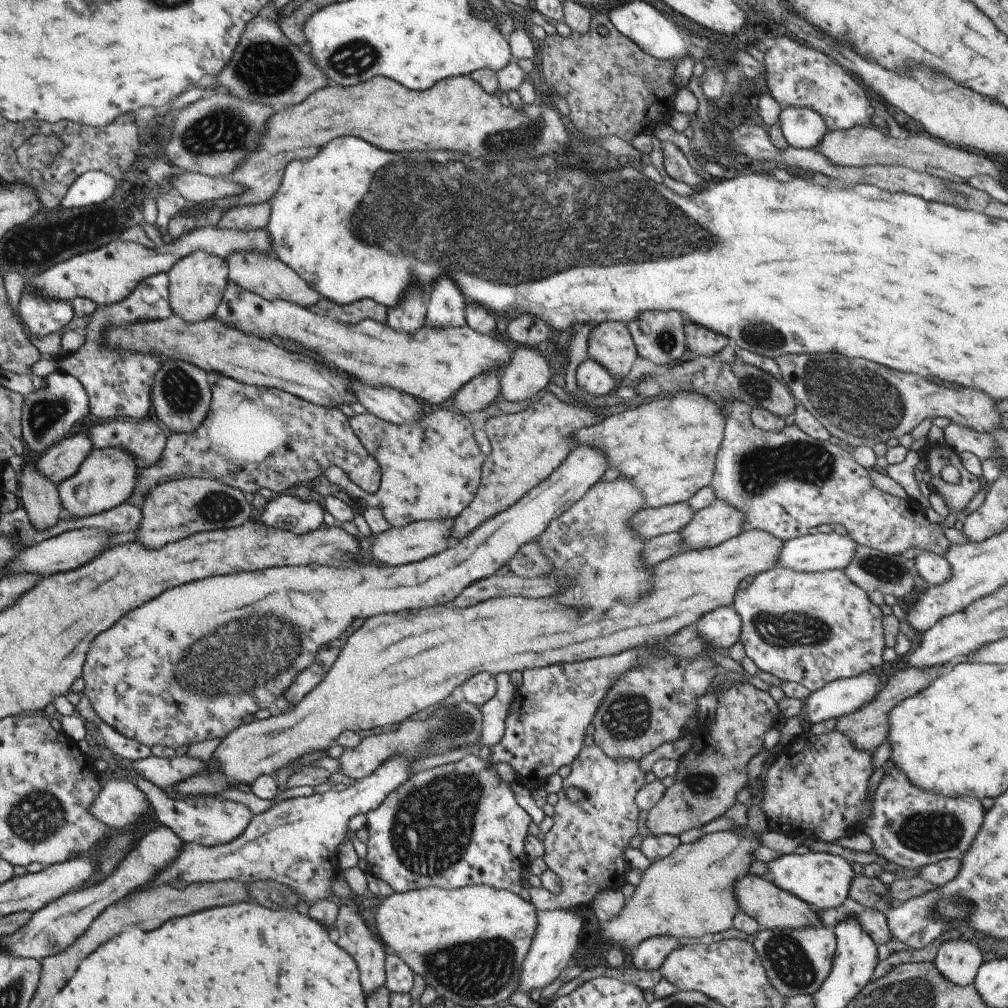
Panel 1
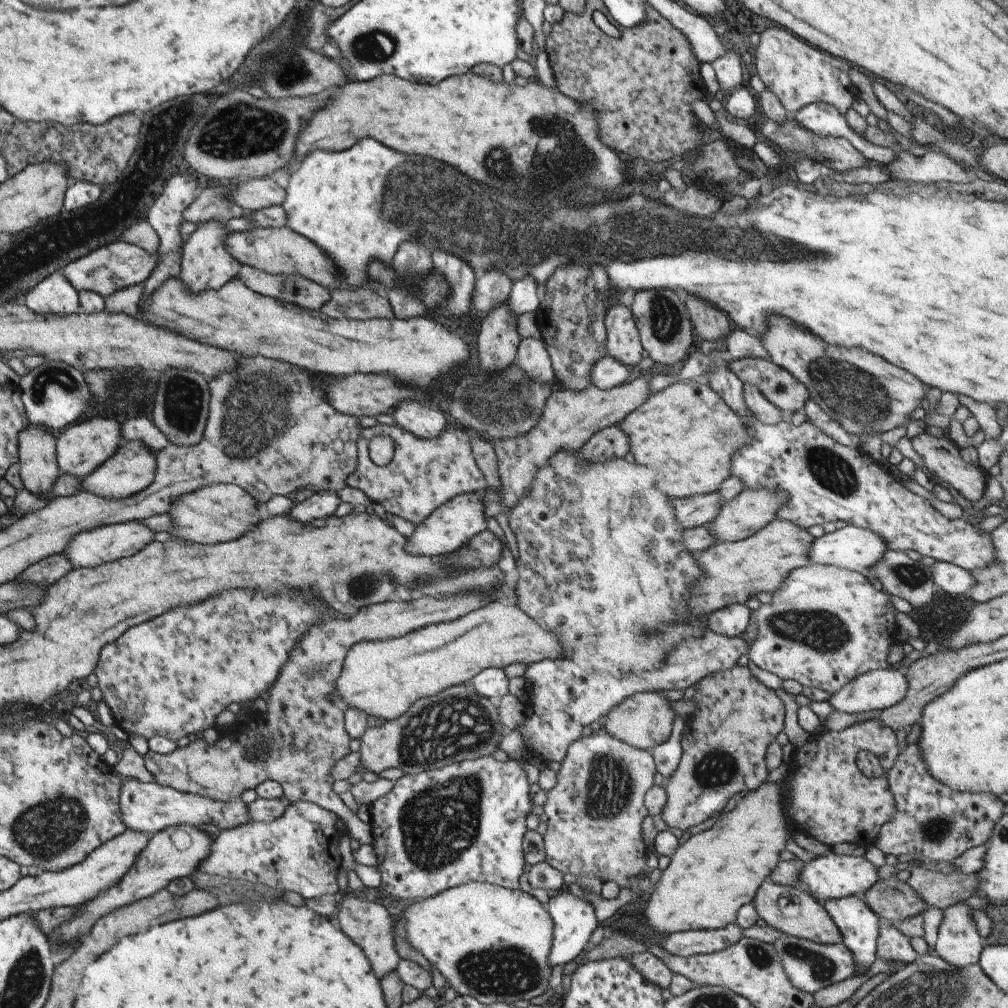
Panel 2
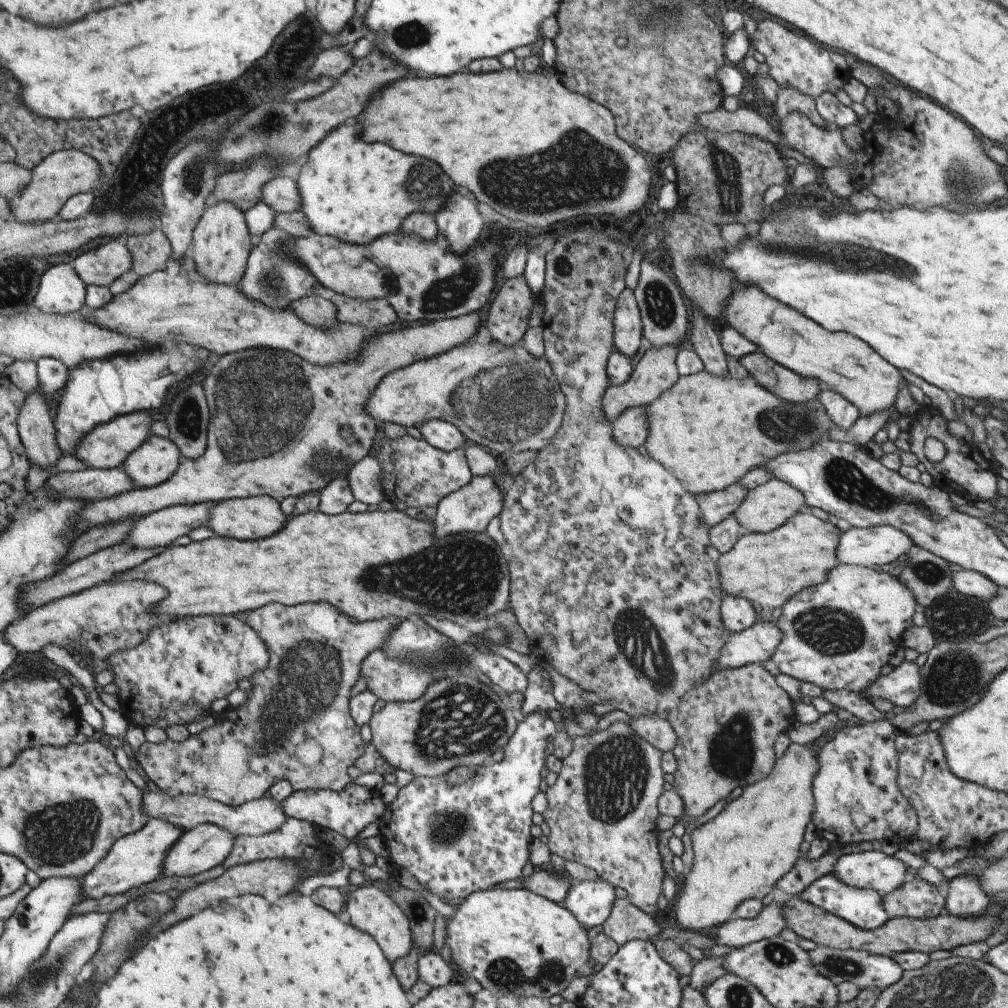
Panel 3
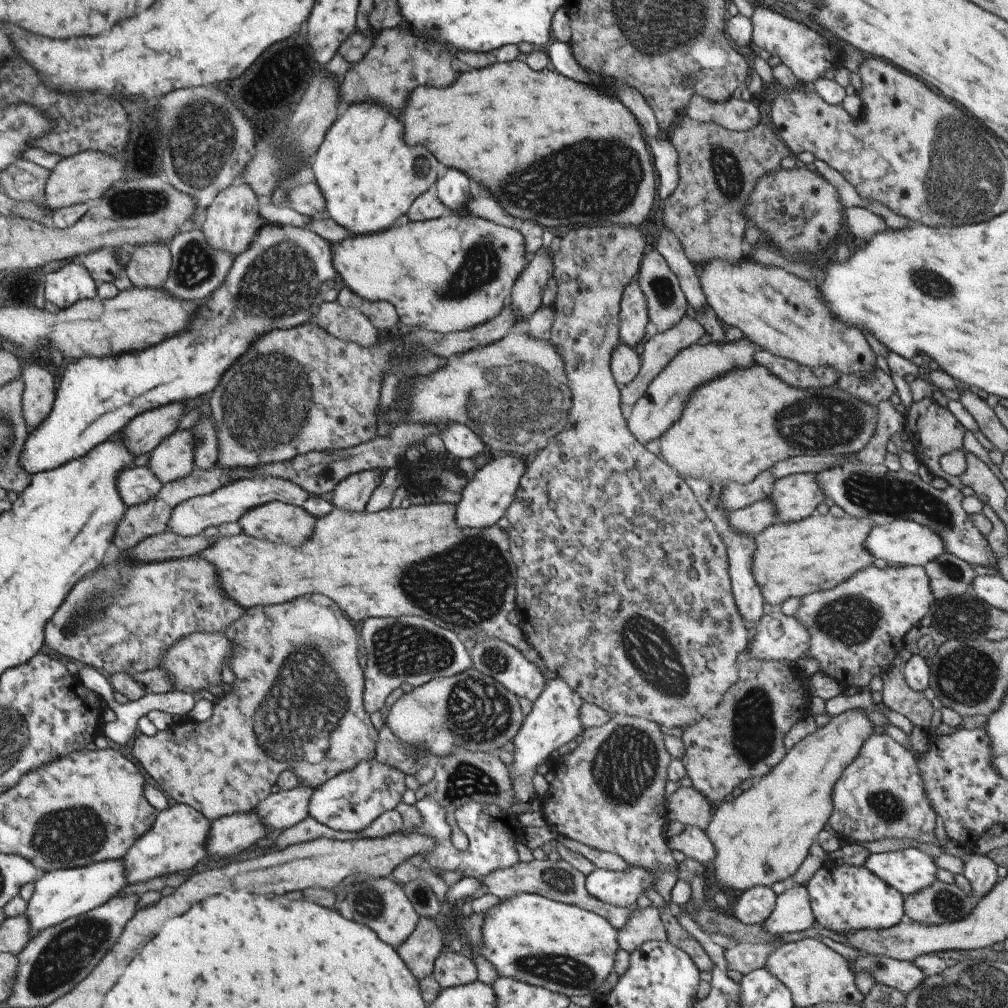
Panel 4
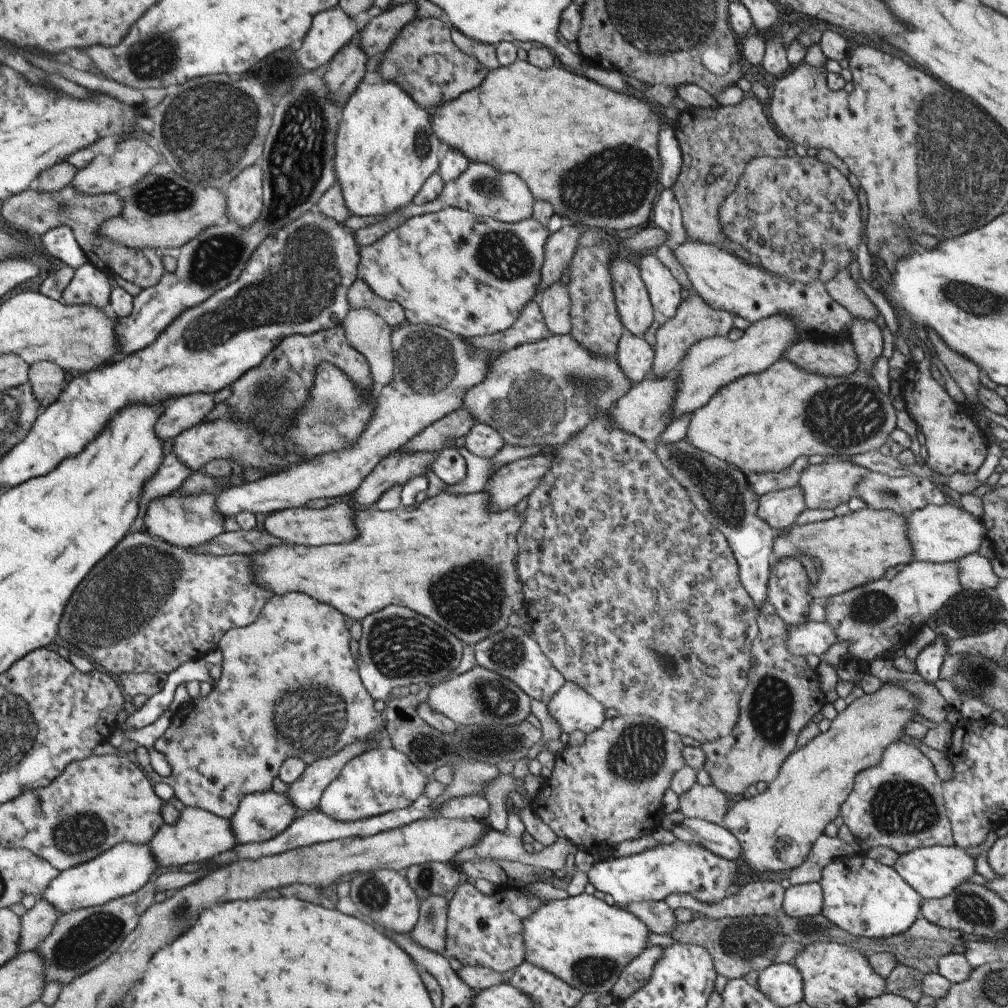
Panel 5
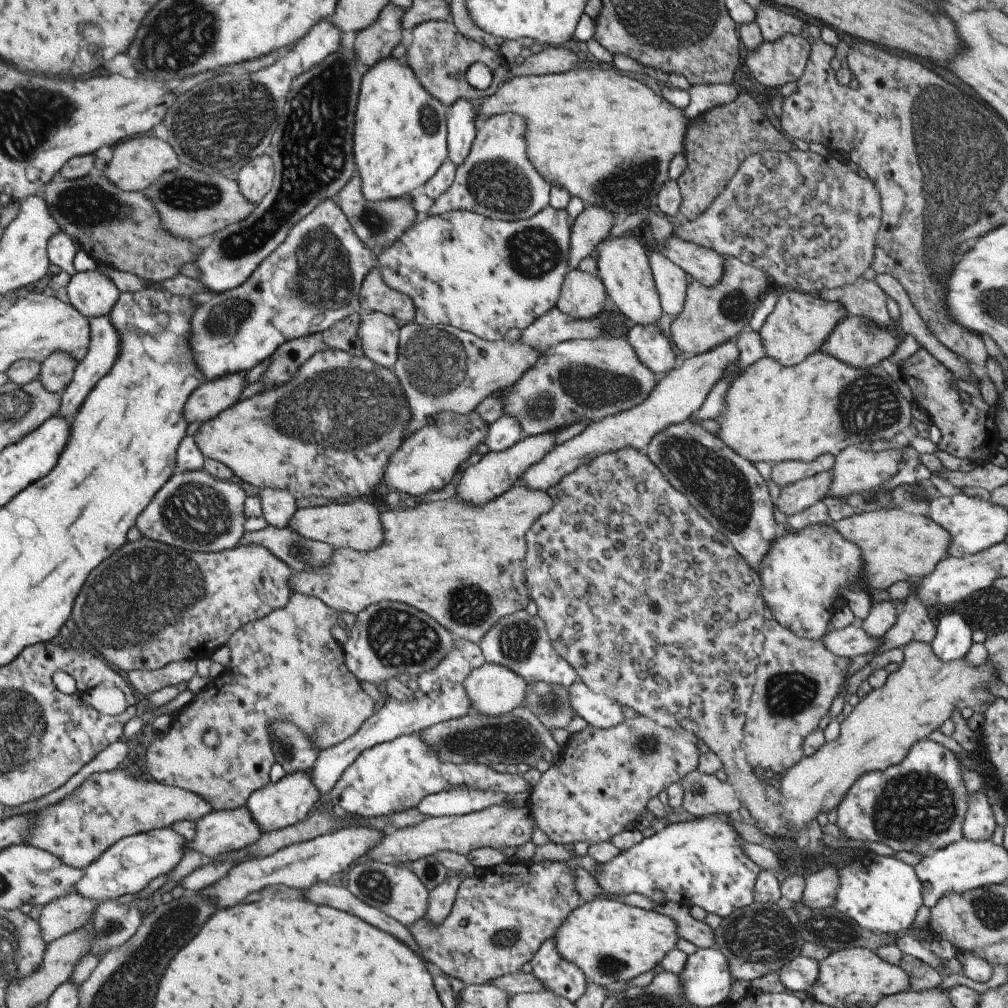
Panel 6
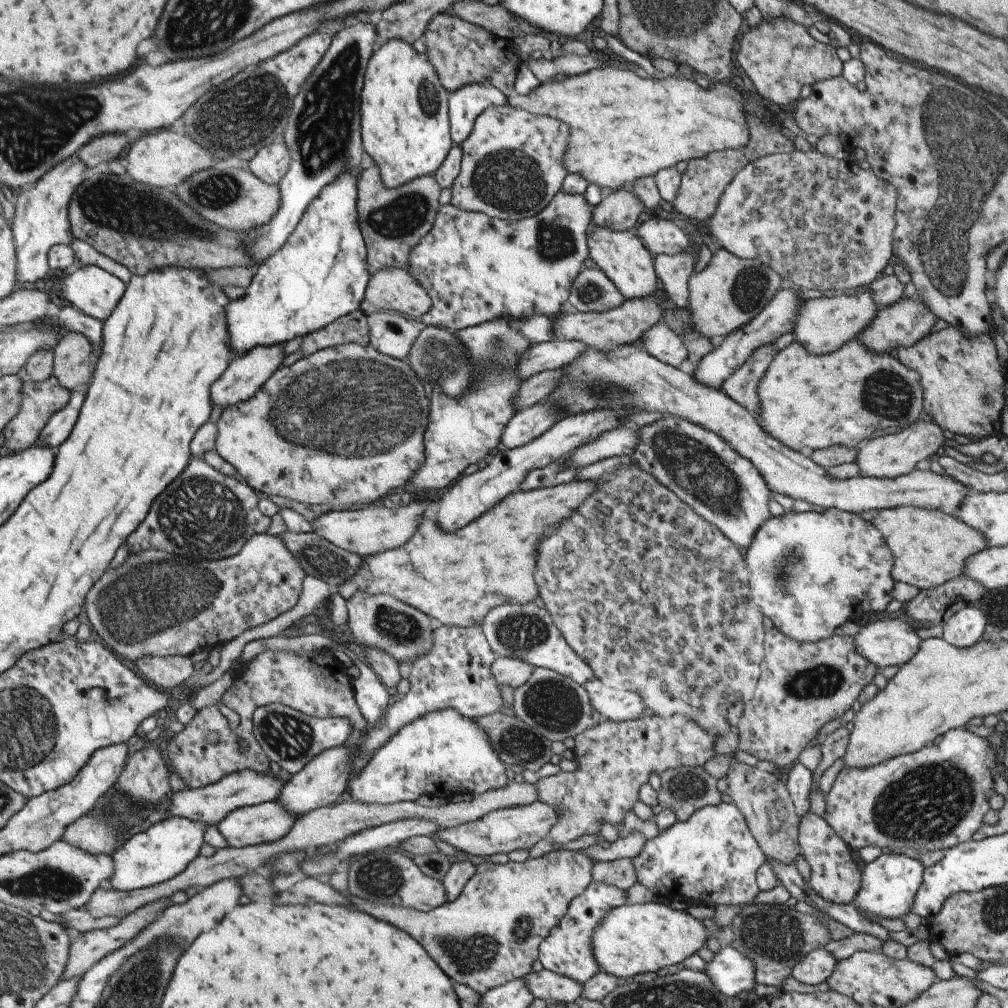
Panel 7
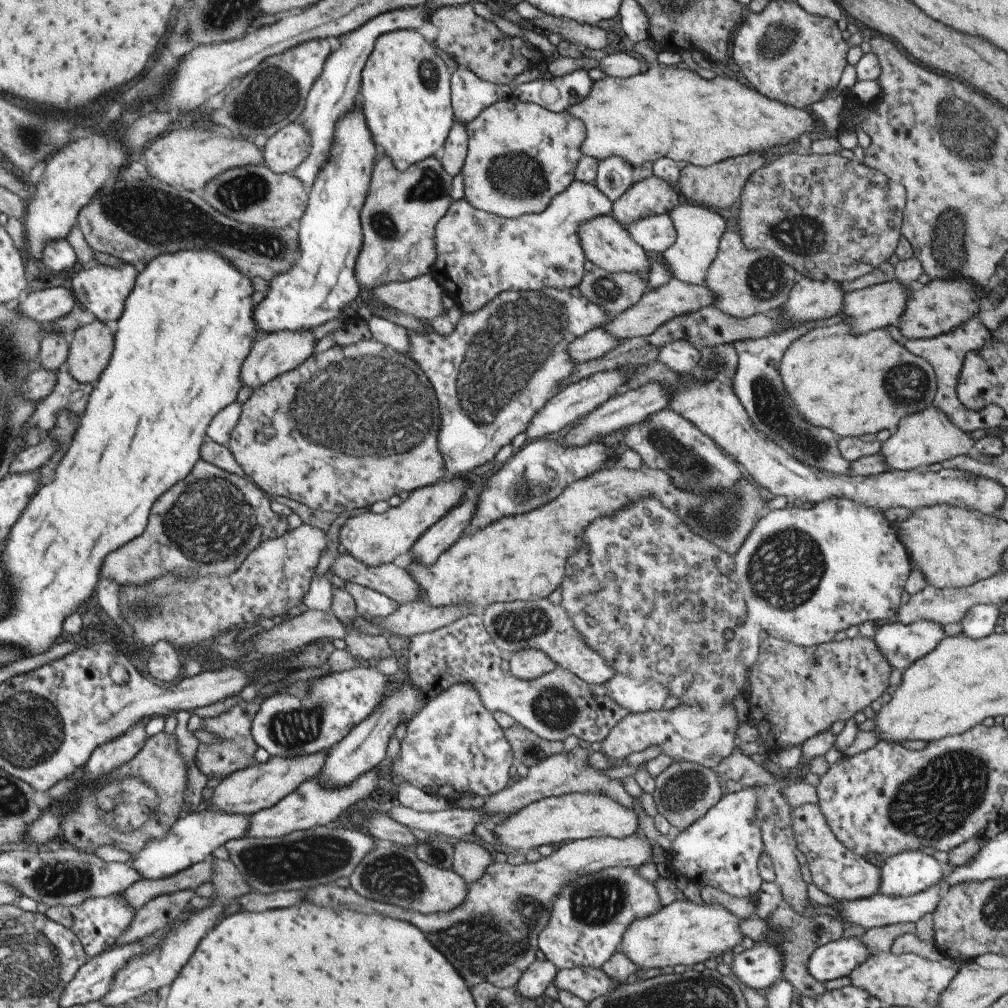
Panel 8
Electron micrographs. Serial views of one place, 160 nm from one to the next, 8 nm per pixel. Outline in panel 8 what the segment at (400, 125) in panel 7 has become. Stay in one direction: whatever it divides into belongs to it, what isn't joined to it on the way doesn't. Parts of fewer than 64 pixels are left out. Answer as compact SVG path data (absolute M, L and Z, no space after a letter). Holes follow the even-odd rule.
M414 29L389 31L387 34L383 34L375 40L373 50L371 54L369 54L369 57L360 73L359 104L363 118L365 118L365 126L367 126L369 134L371 134L373 146L375 146L375 148L381 147L383 149L383 154L391 160L391 164L393 164L393 168L395 168L395 170L403 172L403 170L407 170L411 164L417 164L421 162L421 160L431 158L431 156L435 157L440 153L441 148L443 148L447 134L451 129L451 126L454 124L450 106L450 74L451 71L445 66L441 58L437 57L437 54L435 54L435 48L433 48L427 40L424 40Z

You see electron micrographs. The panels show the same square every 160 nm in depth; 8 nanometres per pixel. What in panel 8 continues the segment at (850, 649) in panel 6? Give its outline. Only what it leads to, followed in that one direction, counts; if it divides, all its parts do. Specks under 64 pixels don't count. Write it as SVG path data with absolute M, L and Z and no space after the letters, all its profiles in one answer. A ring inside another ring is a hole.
M894 618L878 626L871 640L891 668L903 671L931 652L944 637L939 624L919 620L905 625Z

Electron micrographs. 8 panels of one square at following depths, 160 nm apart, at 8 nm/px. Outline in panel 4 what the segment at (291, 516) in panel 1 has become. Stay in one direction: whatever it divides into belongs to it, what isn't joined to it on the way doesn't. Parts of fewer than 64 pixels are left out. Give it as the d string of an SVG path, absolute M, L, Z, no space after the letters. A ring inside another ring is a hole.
M369 469L346 476L326 497L338 509L363 511L385 469Z

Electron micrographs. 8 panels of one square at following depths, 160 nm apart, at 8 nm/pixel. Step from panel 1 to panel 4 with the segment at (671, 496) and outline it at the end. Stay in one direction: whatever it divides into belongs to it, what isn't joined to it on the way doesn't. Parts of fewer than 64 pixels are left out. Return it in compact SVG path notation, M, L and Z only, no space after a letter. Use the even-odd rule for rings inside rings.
M753 364L747 368L731 369L724 375L716 379L706 382L705 385L698 387L684 404L681 416L659 437L660 453L659 457L673 470L675 474L683 480L685 477L711 479L719 481L723 486L730 482L738 482L739 484L747 484L752 481L760 472L772 468L779 461L797 456L797 455L853 455L859 452L874 435L878 419L877 408L867 401L861 400L859 397L853 396L847 391L841 390L837 385L829 385L826 387L817 387L816 389L798 389L794 386L785 384L781 379L772 375L767 368L761 365Z

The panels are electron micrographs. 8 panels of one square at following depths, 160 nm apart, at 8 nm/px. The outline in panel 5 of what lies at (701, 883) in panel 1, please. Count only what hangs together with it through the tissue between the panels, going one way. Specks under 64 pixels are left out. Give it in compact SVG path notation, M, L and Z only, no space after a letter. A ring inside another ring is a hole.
M885 681L873 694L863 694L853 700L849 706L830 721L829 728L813 736L802 748L795 748L781 764L775 778L769 782L761 793L743 798L727 808L723 821L725 830L733 834L741 846L742 859L754 872L785 872L791 871L803 863L809 854L813 842L822 834L826 824L832 822L839 813L839 806L847 798L853 787L853 778L859 770L879 764L881 754L887 744L905 739L903 728L915 715L917 698L901 688L897 681Z

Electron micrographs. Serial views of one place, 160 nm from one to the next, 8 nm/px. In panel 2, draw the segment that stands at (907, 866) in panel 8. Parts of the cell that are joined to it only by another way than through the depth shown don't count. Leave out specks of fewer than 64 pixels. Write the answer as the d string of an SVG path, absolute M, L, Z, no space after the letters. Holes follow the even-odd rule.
M860 895L829 899L823 906L841 933L841 943L853 955L858 968L855 975L864 973L875 958L881 919L865 904Z

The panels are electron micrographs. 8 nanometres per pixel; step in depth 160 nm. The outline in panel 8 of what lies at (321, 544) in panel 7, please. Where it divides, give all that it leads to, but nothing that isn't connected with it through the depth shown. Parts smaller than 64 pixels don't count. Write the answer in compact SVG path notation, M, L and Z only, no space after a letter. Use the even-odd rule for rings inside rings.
M342 549L335 554L329 572L340 578L344 584L351 582L379 592L395 600L398 606L405 602L416 602L421 594L421 588L403 569L392 563L367 566Z

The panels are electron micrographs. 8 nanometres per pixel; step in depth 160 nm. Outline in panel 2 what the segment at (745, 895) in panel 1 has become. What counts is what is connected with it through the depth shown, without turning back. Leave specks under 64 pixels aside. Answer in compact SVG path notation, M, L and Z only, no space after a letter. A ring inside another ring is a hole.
M763 881L755 893L754 900L758 918L763 919L769 927L772 926L785 935L793 935L820 945L842 942L841 933L827 914L823 904L811 895L798 890L797 886L778 885Z

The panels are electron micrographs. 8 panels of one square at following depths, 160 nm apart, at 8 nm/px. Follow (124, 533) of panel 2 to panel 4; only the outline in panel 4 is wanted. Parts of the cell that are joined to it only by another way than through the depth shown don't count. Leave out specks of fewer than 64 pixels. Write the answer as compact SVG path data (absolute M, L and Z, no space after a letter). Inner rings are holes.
M279 477L239 479L220 486L208 495L199 495L179 503L171 511L166 524L167 530L184 537L201 535L208 526L218 527L223 523L238 521L244 512L268 502L277 501L300 507L309 496L311 495L304 488L289 479Z

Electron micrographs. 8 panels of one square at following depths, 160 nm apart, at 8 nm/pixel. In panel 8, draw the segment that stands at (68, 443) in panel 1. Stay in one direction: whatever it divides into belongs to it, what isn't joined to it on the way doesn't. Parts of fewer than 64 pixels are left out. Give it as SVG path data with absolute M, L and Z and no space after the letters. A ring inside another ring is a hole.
M279 330L265 334L263 338L257 338L249 348L249 352L247 352L247 356L245 356L245 360L243 360L241 368L239 368L239 384L241 384L241 387L255 390L259 386L270 382L275 376L294 370L299 364L305 362L305 358L309 358L311 354L314 354L315 344L316 341L313 338L312 330L307 332Z

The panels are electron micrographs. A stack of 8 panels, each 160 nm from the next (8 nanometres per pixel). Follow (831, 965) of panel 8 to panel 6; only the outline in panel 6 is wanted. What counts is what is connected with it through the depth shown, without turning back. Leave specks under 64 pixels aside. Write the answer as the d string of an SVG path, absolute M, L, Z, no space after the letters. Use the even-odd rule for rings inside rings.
M796 955L777 974L786 991L808 995L812 990L812 985L816 982L818 967L817 960Z

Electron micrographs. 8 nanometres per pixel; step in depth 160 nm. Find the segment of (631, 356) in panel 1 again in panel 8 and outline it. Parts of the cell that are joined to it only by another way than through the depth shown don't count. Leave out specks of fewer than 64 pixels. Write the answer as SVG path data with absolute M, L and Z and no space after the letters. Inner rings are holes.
M610 215L597 216L579 224L577 236L579 236L579 246L585 254L585 259L589 260L591 264L609 273L635 272L641 278L645 278L646 283L648 282L647 276L651 270L653 257L647 255L643 248L631 239L627 230L621 224L617 224Z

